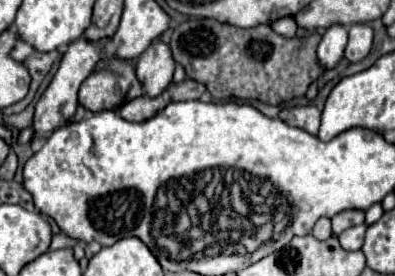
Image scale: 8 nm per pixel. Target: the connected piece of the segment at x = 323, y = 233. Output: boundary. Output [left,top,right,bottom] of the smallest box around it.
[313,217,331,241]

